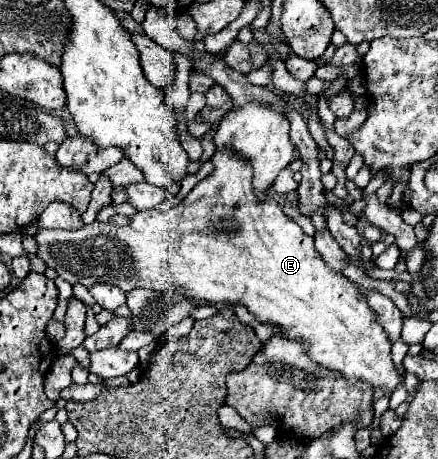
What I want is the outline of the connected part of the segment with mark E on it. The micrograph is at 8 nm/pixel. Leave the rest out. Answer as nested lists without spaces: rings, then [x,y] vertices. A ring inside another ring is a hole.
[[[215,151],[211,161],[215,165],[213,175],[199,181],[189,195],[167,213],[157,209],[139,211],[133,215],[131,225],[125,227],[95,221],[93,225],[83,225],[79,231],[39,231],[35,235],[39,243],[37,255],[71,285],[81,283],[91,287],[95,283],[109,283],[125,293],[135,287],[151,291],[187,289],[187,297],[203,299],[213,305],[241,303],[261,323],[271,323],[289,335],[289,339],[303,343],[305,353],[315,363],[339,371],[349,383],[365,381],[373,389],[381,387],[393,393],[403,383],[403,375],[399,375],[391,359],[391,341],[377,313],[369,307],[367,297],[359,293],[357,285],[345,275],[325,267],[323,257],[315,251],[313,237],[305,235],[303,229],[281,211],[277,201],[267,199],[255,203],[251,167],[247,167],[243,159],[235,159],[231,151]]]

